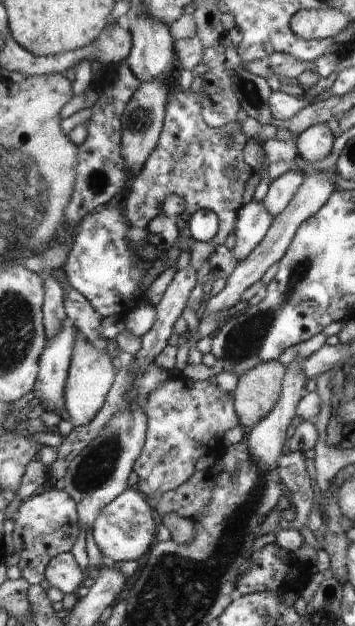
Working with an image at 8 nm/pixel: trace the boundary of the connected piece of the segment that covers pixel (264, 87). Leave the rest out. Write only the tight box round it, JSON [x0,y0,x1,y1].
[229,68,273,124]

